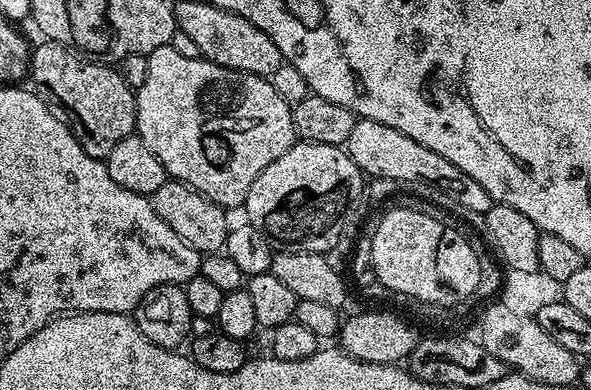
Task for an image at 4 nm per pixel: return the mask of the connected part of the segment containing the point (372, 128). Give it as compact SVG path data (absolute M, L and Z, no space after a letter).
M359 118L355 122L355 130L351 130L351 138L347 138L343 147L355 162L355 166L359 166L359 170L366 177L391 178L398 186L434 184L435 187L442 188L447 195L454 196L467 211L477 214L491 210L491 206L495 203L491 194L487 194L487 190L483 190L483 186L479 186L475 178L463 174L459 166L447 162L447 158L442 158L440 154L435 154L435 150L427 150L427 146L415 142L415 138L399 134L395 126L383 126L383 122Z

